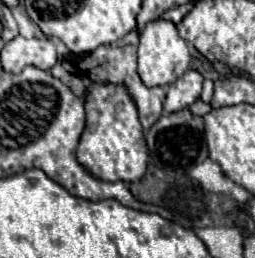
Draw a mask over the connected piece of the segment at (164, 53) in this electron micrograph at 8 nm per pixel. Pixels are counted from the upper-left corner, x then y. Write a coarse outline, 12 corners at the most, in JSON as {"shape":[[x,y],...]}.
{"shape":[[148,22],[140,34],[138,76],[170,86],[190,68],[176,26]]}

